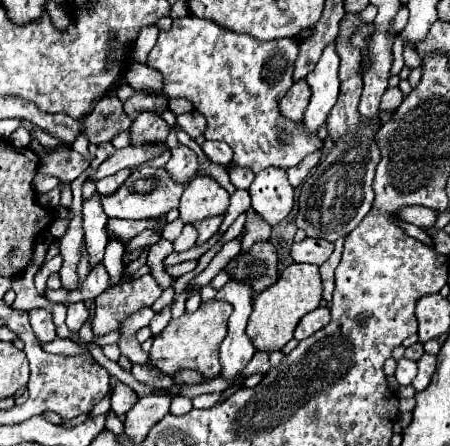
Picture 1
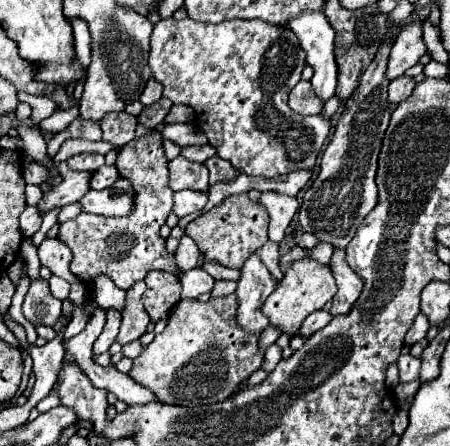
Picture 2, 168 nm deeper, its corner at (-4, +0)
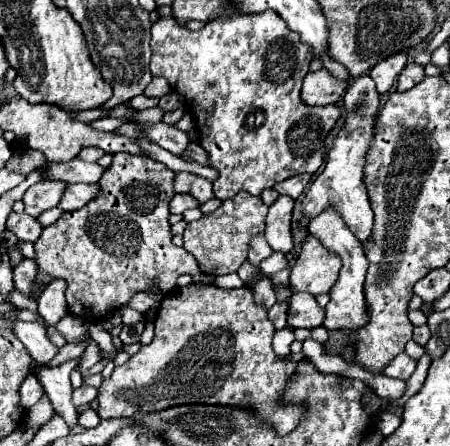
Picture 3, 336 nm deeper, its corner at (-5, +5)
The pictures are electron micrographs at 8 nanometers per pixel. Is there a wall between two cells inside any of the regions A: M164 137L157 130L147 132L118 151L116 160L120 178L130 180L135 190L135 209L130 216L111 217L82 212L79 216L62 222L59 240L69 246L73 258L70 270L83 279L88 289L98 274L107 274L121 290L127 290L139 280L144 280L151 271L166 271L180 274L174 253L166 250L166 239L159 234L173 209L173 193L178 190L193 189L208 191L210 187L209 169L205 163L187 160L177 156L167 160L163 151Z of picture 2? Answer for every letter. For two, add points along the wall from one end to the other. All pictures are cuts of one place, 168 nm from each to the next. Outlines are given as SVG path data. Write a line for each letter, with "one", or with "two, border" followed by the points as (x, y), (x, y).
A: two, border (168, 161), (167, 183), (173, 191)

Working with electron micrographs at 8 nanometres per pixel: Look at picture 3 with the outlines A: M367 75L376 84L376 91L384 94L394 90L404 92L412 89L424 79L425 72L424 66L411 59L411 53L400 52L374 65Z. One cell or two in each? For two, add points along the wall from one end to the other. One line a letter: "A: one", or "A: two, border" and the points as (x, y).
A: two, border (410, 58), (397, 75), (394, 89)

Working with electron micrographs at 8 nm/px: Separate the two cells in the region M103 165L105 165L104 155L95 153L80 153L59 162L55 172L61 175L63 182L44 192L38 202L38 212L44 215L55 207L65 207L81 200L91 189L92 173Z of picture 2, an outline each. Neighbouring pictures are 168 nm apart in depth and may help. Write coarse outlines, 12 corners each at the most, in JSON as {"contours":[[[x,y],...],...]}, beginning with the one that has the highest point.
{"contours":[[[80,153],[66,160],[74,171],[94,173],[105,165],[104,155]],[[59,162],[63,182],[38,202],[41,215],[81,200],[91,189],[92,172]]]}

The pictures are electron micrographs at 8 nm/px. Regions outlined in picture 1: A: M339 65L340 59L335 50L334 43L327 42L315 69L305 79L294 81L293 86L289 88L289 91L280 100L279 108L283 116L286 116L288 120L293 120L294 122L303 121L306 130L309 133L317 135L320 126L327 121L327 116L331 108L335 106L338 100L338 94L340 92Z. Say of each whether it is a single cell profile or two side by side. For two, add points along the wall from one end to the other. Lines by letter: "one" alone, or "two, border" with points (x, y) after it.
A: two, border (305, 79), (310, 90), (310, 98), (302, 115), (303, 120)

